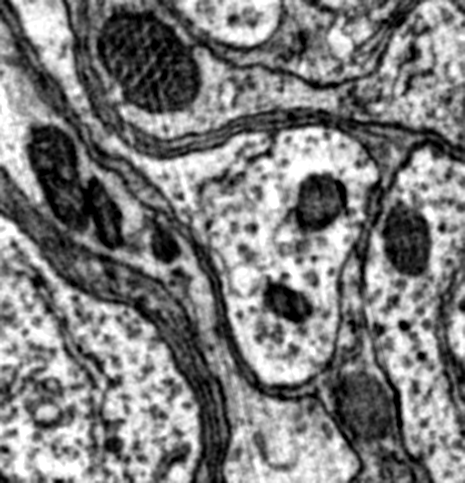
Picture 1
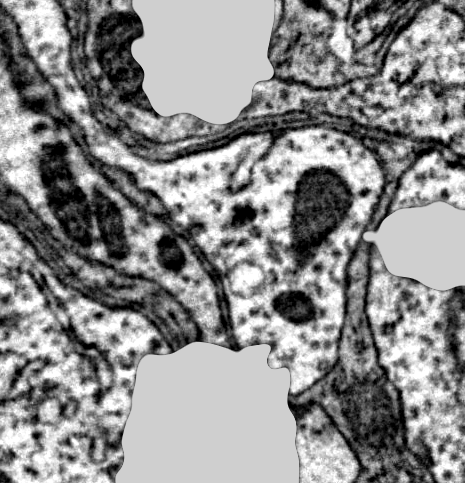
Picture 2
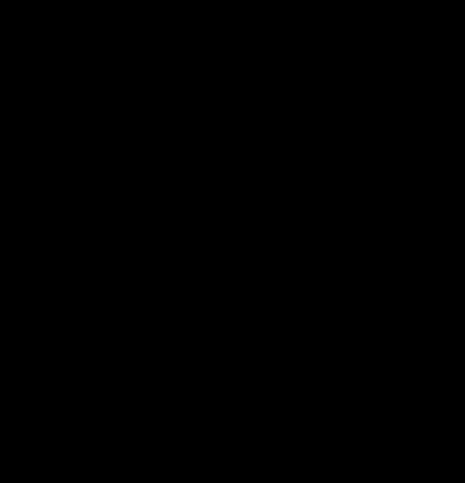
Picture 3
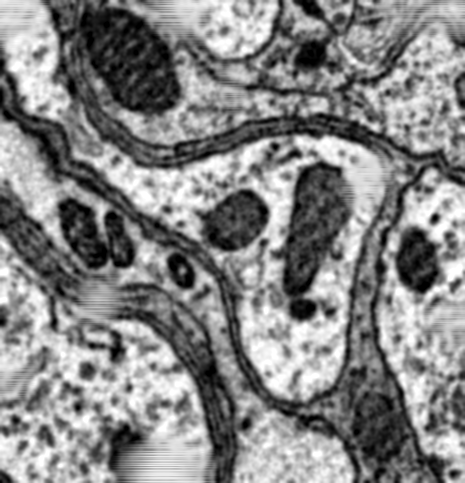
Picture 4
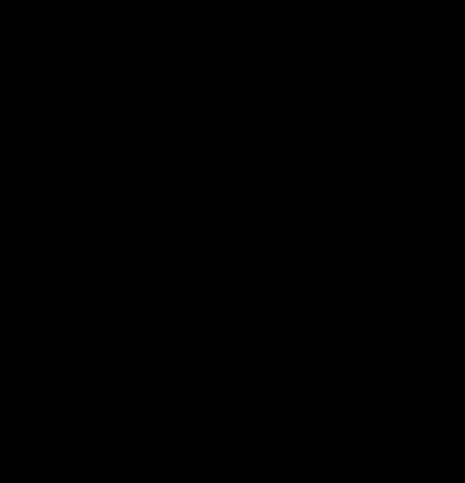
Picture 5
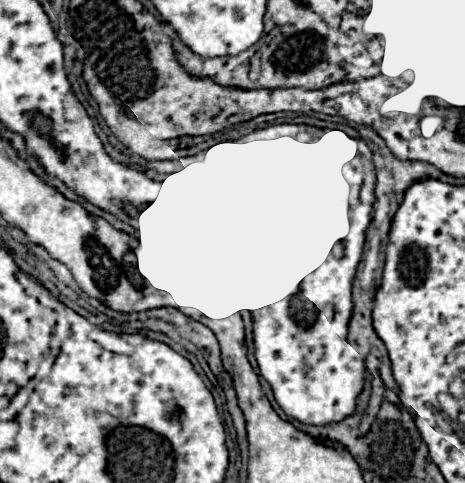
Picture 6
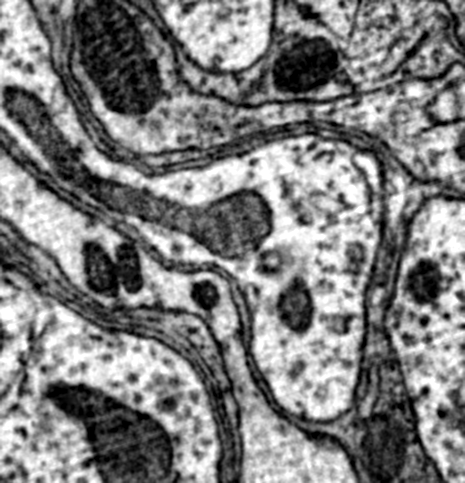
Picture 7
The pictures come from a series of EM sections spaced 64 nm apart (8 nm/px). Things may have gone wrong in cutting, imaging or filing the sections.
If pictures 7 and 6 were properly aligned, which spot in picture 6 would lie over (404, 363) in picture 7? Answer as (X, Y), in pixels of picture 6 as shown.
(395, 353)

